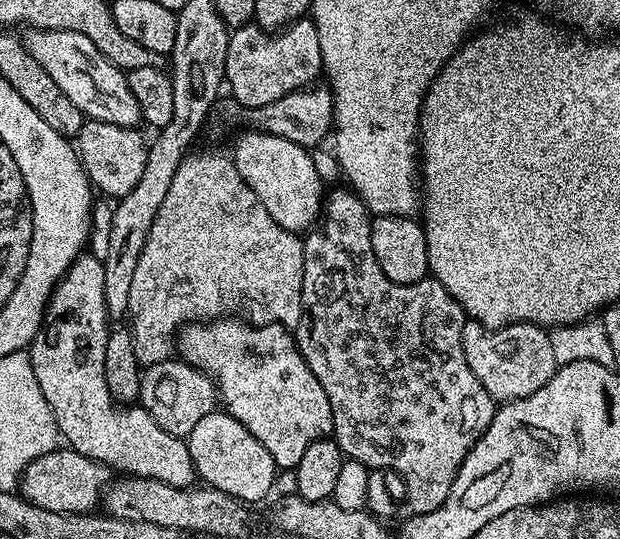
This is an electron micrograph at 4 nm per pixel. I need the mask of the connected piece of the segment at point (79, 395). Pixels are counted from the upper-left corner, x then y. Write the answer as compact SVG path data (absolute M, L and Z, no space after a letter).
M80 256L59 279L51 291L51 299L43 312L43 322L30 344L29 353L33 364L33 376L59 425L62 441L81 456L92 458L123 476L152 478L171 484L182 490L194 487L197 482L195 466L191 463L189 448L184 439L173 436L149 416L138 404L116 404L105 384L103 361L109 333L109 319L105 308L105 274L98 257Z

